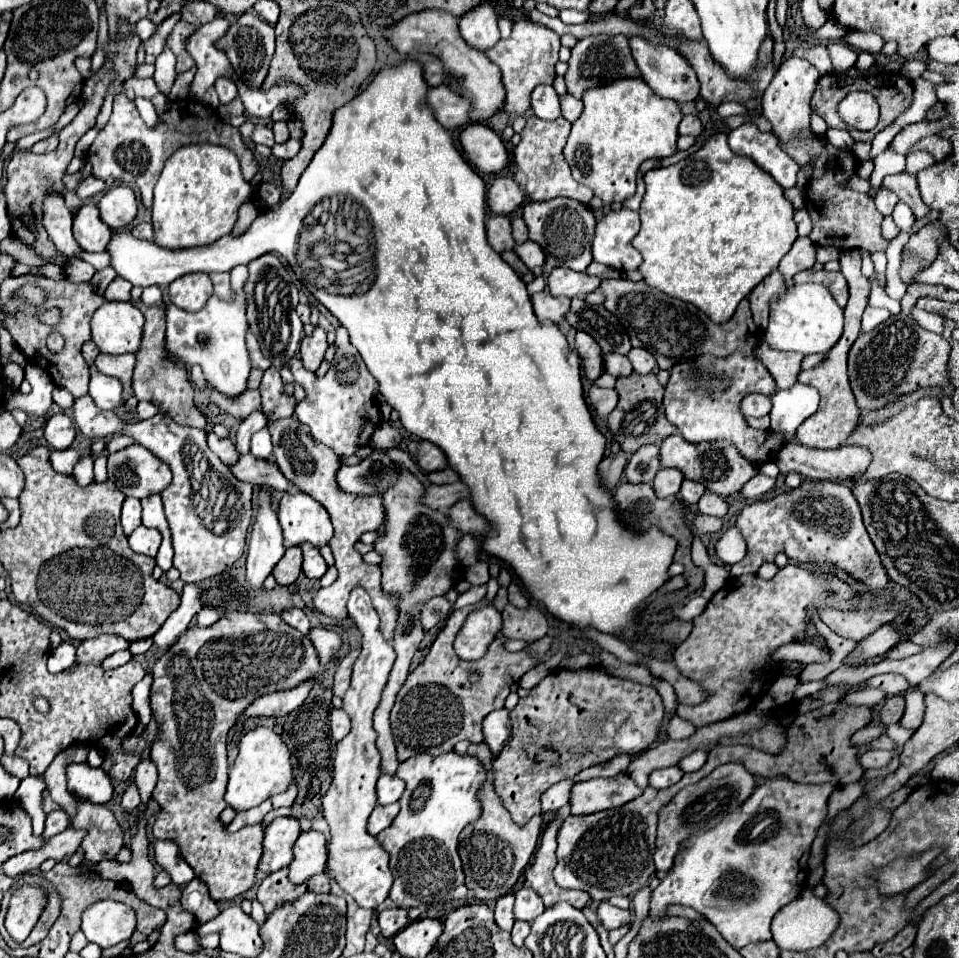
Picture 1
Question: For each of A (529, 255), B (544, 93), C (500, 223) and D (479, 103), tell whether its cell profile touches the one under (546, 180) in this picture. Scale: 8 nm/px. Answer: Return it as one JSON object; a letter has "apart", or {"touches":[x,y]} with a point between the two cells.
{"A":"apart","B":{"touches":[546,119]},"C":"apart","D":"apart"}

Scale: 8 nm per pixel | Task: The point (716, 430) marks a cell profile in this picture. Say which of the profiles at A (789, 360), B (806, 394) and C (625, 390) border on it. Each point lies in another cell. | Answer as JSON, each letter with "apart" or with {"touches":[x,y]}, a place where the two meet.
{"A":{"touches":[769,373]},"B":{"touches":[777,434]},"C":{"touches":[665,414]}}

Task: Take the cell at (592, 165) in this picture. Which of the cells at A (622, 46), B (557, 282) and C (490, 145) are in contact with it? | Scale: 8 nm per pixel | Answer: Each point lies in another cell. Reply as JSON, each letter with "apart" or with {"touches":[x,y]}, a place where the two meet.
{"A":{"touches":[609,82]},"B":"apart","C":"apart"}

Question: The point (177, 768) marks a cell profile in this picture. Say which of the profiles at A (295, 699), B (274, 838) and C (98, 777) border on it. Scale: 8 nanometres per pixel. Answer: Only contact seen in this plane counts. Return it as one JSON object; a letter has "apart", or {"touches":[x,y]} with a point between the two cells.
{"A":{"touches":[271,692]},"B":{"touches":[261,852]},"C":"apart"}

